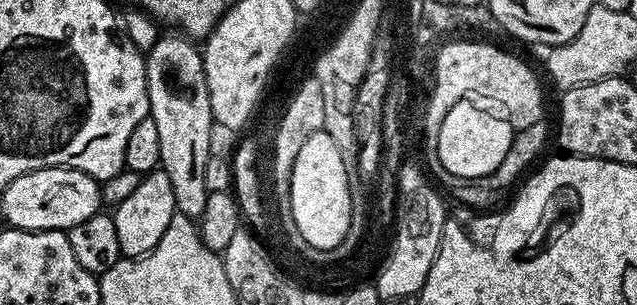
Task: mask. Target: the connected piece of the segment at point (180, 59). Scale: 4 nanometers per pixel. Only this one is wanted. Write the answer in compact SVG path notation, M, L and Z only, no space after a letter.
M175 34L164 35L152 48L147 48L144 64L148 105L154 125L158 125L158 142L162 144L160 167L170 177L177 212L196 221L201 218L209 195L202 176L206 161L214 154L214 120L201 48L191 38Z

